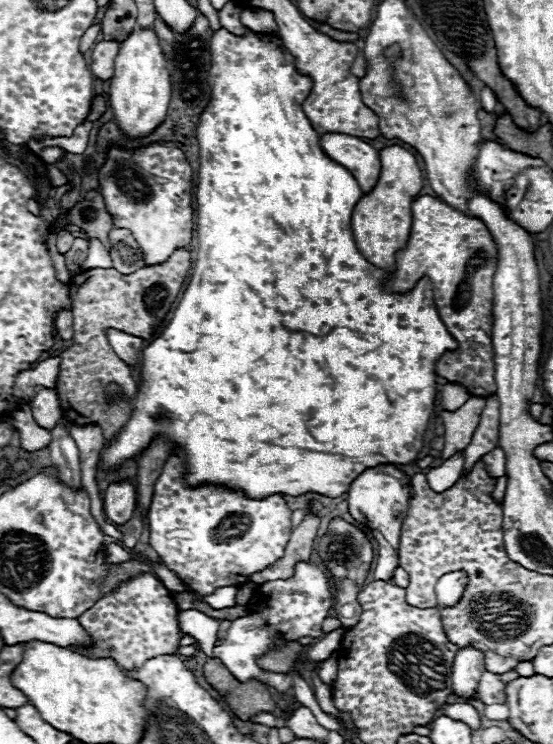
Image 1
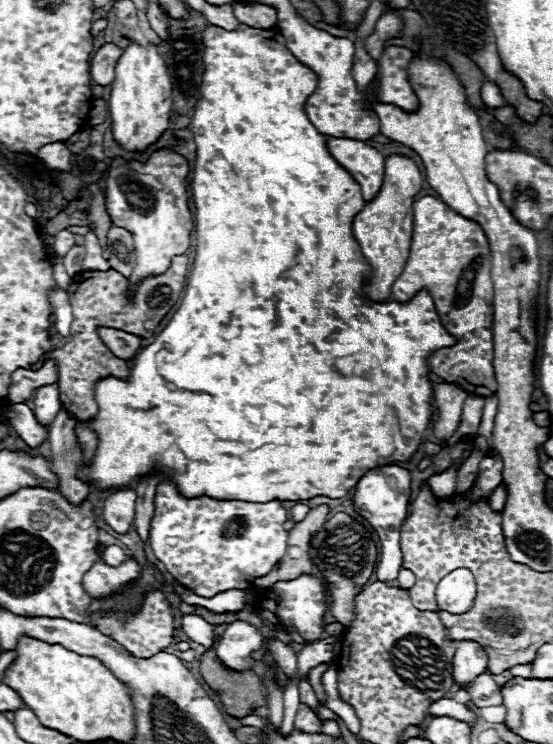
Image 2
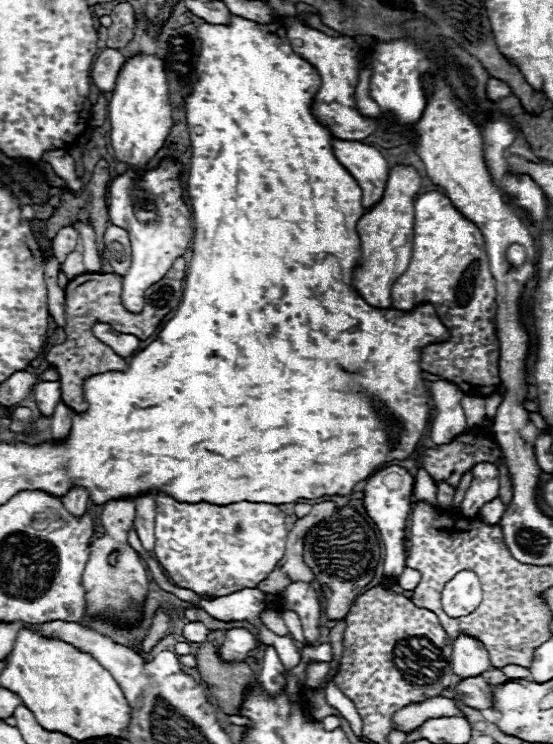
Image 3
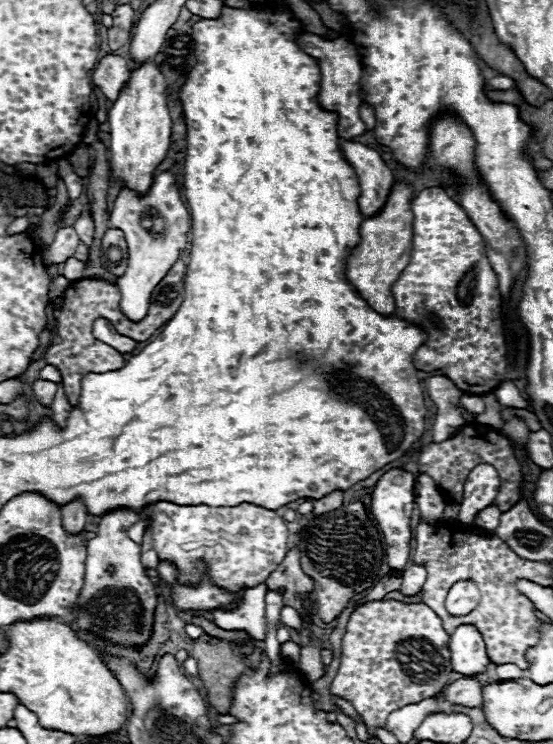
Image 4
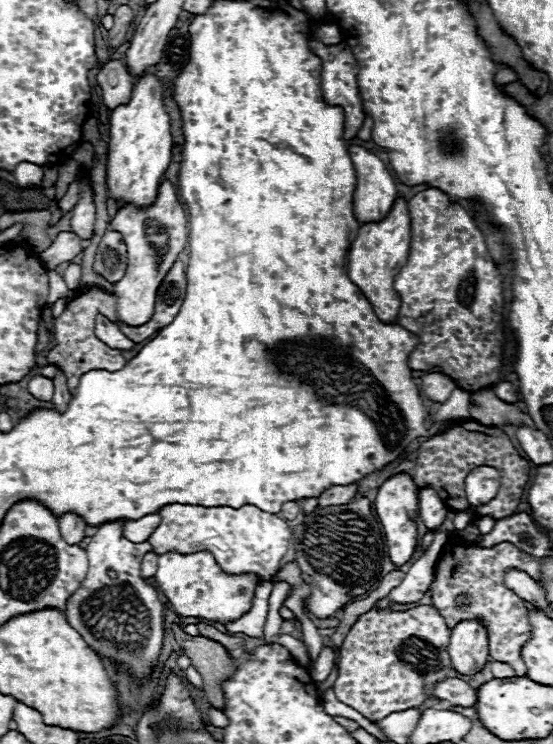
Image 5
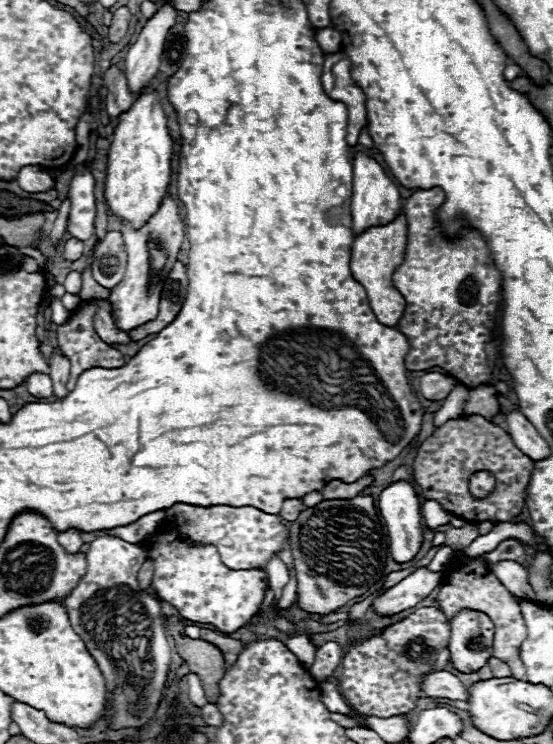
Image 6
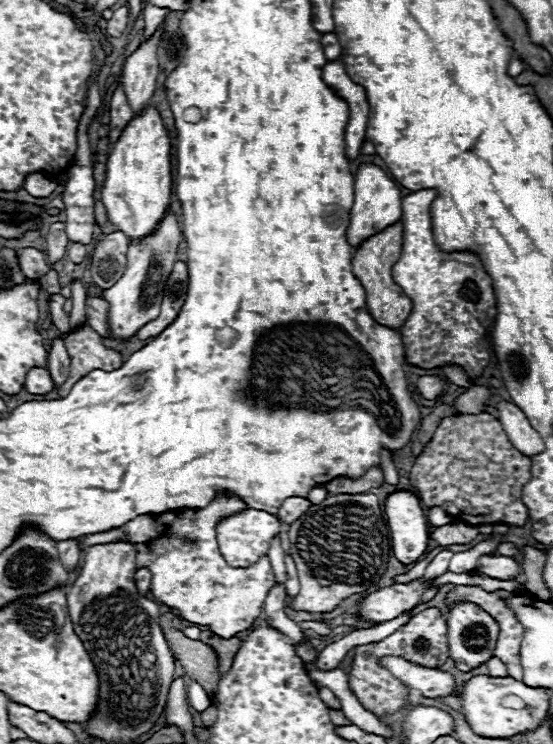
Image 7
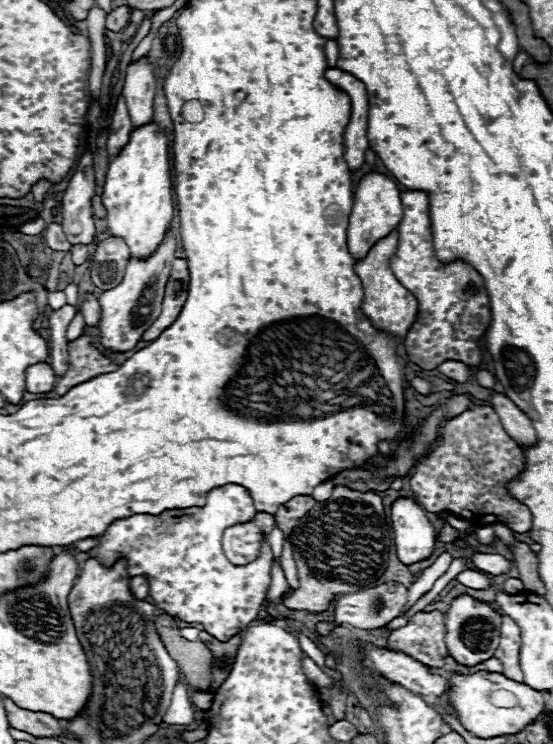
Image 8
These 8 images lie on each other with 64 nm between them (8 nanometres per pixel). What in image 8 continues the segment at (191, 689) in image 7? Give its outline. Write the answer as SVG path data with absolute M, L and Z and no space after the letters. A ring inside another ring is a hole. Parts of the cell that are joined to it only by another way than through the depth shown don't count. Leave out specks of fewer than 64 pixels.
M198 692L198 694L192 694L192 702L194 706L198 706L200 710L208 710L212 706L212 692Z

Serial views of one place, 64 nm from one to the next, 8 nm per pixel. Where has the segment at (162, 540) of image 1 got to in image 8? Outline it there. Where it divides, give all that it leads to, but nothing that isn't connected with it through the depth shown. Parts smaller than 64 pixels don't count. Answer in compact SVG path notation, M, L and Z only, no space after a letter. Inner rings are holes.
M258 512L254 522L236 524L232 528L226 528L226 532L222 536L222 550L224 550L226 558L236 566L244 566L244 564L256 560L258 550L260 550L262 532L268 534L274 526L276 526L274 516L270 516L266 512Z

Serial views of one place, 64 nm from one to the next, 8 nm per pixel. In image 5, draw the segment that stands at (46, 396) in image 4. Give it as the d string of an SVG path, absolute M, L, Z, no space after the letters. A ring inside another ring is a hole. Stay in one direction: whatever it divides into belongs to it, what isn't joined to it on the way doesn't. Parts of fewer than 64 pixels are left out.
M34 376L30 382L28 382L28 392L38 398L38 400L52 400L52 394L54 394L54 384L50 378L46 376Z

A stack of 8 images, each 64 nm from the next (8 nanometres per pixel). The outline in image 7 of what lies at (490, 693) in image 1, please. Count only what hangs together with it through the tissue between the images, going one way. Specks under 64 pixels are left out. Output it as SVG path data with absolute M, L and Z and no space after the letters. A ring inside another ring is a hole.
M384 656L380 658L380 664L386 670L390 670L394 678L402 680L410 690L416 690L426 698L438 698L456 692L454 678L448 672L440 672L436 668L424 668L420 664L402 660L400 656Z

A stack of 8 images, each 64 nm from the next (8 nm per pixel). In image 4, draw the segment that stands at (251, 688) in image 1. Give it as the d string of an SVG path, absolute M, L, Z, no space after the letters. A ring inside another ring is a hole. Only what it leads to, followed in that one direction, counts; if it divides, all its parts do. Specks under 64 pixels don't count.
M202 634L192 642L190 656L198 662L200 680L204 682L208 700L220 714L228 714L232 686L236 678L246 672L246 664L242 664L240 656L218 638Z

